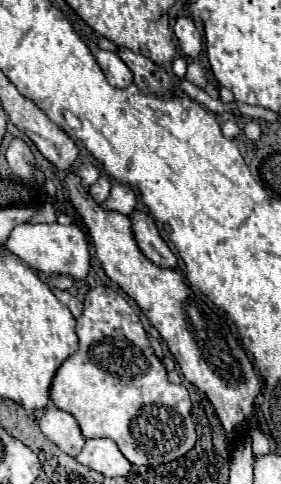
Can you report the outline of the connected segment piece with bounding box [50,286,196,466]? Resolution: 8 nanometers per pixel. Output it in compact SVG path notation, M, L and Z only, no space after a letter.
M98 286L86 294L76 336L78 350L62 362L50 384L54 406L76 418L84 438L114 440L134 466L158 466L184 456L196 444L188 390L168 382L134 308L116 290Z

